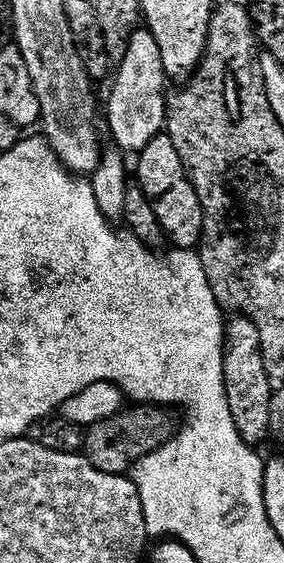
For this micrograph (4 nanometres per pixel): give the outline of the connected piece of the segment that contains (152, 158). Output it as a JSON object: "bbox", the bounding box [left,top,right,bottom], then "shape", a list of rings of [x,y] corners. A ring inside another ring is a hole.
{"bbox":[135,131,204,250],"shape":[[[162,131],[154,139],[150,139],[150,143],[146,143],[135,161],[135,180],[146,199],[150,199],[150,207],[154,207],[154,215],[158,215],[158,223],[165,238],[169,242],[173,241],[171,244],[177,249],[195,250],[204,234],[202,203],[198,199],[198,191],[194,191],[188,173],[182,167],[182,159],[178,159],[174,139],[170,139],[167,132]]]}

